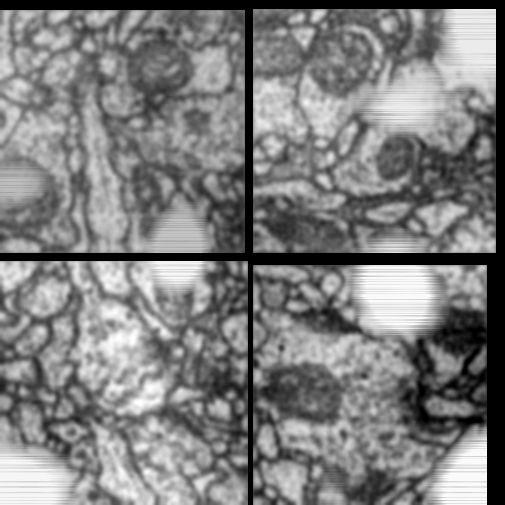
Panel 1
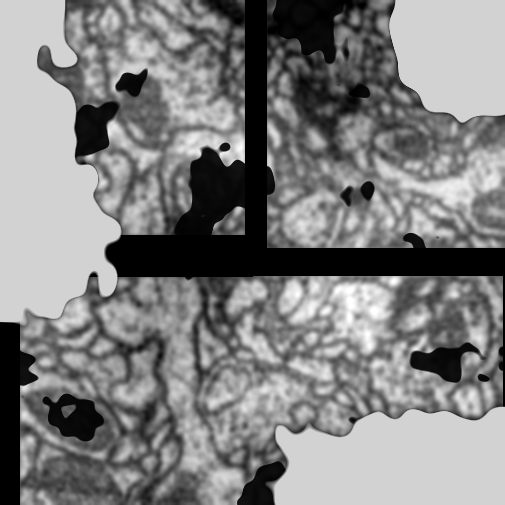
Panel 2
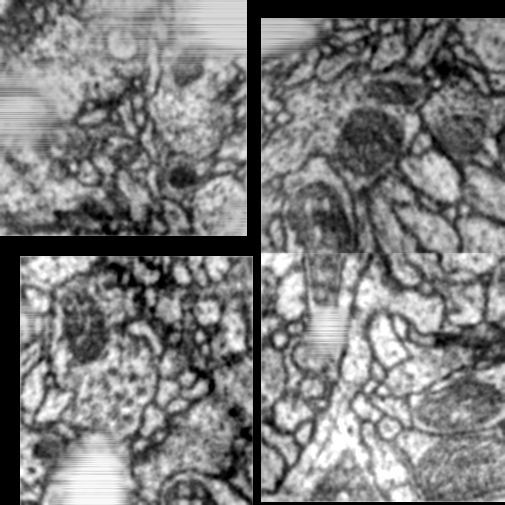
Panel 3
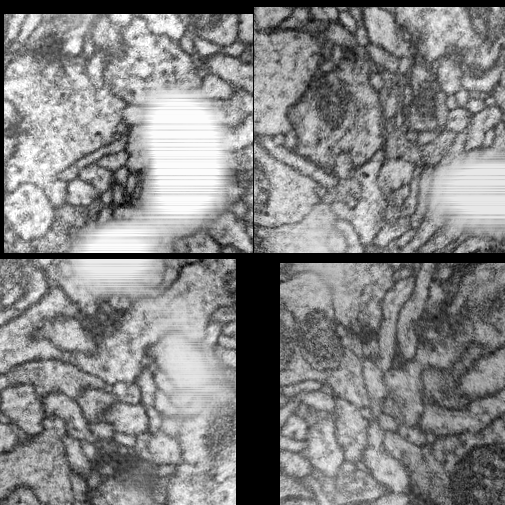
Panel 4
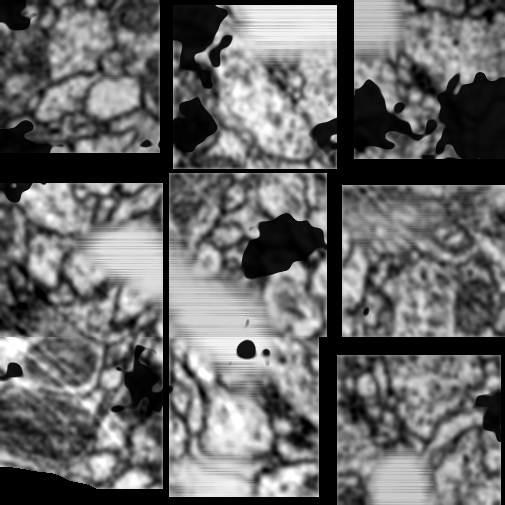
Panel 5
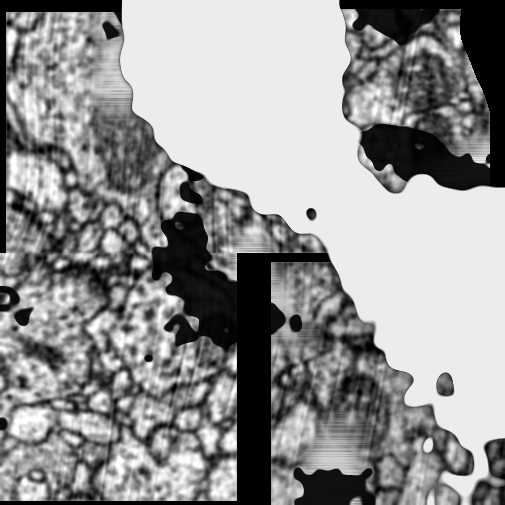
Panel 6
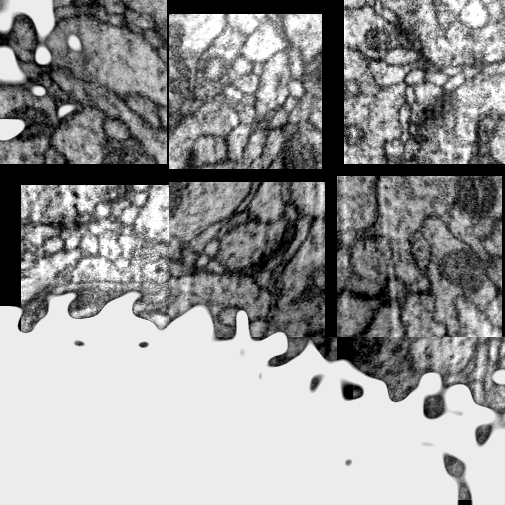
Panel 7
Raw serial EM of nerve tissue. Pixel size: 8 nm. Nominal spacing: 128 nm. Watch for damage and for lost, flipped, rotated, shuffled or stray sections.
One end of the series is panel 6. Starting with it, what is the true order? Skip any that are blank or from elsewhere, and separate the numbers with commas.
6, 1, 4, 2, 3, 5, 7

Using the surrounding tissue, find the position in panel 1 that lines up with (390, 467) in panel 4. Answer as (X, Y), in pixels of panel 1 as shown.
(46, 98)

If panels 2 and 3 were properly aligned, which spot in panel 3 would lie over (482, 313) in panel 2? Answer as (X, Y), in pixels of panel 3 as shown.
(63, 328)

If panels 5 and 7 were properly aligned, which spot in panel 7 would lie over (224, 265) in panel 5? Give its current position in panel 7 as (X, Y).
(233, 48)

